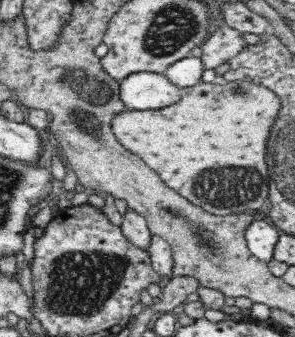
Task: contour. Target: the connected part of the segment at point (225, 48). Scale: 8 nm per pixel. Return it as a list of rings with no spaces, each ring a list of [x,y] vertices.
[[[225,24],[209,34],[208,40],[200,46],[202,53],[199,59],[204,69],[214,69],[236,56],[244,46],[247,45],[242,41],[242,33]]]

